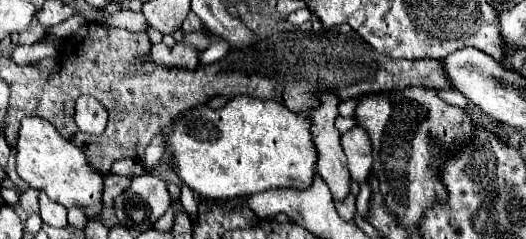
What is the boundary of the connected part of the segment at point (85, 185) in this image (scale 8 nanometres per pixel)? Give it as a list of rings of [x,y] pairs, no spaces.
[[[23,118],[19,140],[17,140],[17,174],[21,180],[31,184],[35,190],[45,190],[53,202],[63,204],[65,208],[81,208],[89,218],[101,212],[101,192],[103,192],[103,176],[95,172],[83,152],[65,140],[51,122],[43,118]]]

